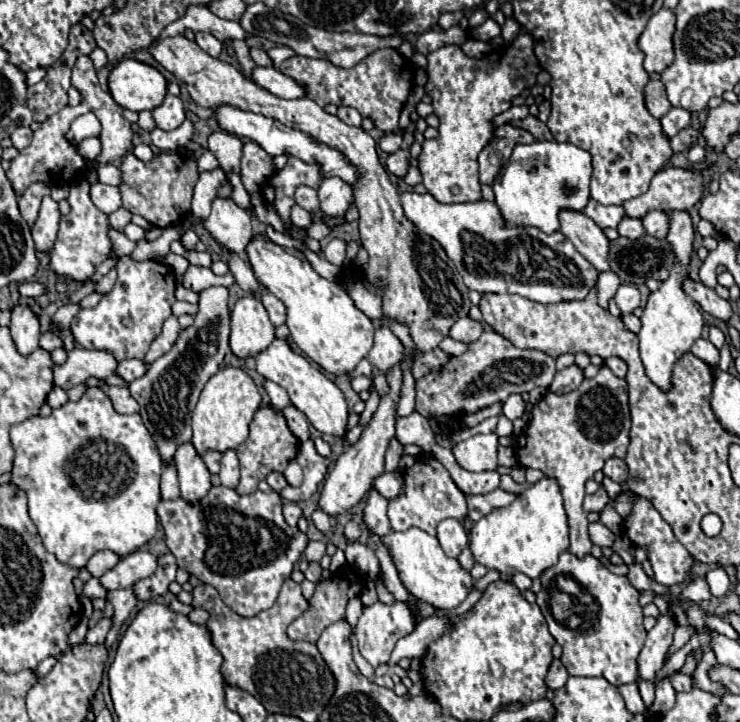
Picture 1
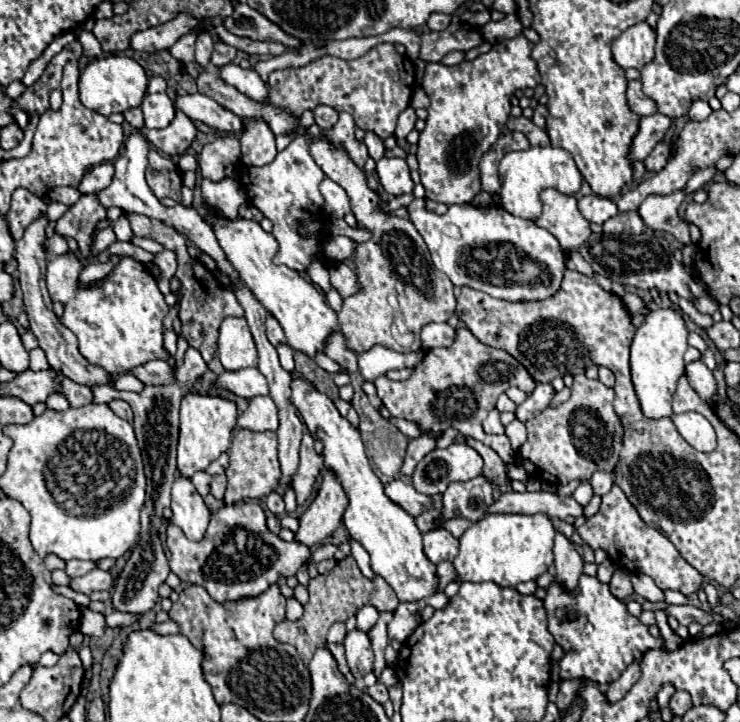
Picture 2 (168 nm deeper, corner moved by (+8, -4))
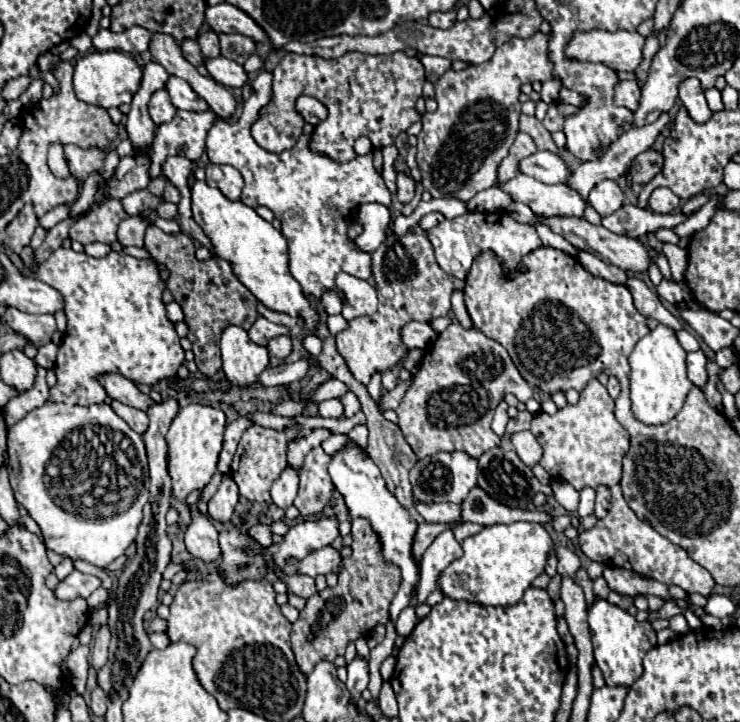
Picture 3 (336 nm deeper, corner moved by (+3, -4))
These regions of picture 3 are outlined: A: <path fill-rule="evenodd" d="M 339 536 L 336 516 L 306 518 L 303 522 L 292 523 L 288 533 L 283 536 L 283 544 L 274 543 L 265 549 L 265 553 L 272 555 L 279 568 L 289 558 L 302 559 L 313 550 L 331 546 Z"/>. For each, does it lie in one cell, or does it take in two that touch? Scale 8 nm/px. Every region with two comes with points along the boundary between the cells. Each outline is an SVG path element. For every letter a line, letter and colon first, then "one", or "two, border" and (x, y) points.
A: one

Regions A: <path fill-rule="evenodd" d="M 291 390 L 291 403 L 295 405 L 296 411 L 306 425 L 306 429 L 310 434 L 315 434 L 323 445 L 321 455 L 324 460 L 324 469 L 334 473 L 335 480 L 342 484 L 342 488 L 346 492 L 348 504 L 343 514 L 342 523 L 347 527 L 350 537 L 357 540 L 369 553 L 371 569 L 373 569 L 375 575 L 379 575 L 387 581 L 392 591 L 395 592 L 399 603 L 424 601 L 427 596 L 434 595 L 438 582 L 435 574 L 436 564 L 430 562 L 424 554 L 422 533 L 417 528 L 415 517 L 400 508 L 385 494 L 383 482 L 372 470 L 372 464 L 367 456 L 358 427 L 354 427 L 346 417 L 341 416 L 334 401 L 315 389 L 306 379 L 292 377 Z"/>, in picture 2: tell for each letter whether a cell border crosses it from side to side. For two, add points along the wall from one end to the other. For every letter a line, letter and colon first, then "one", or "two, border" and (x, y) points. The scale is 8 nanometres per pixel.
A: one

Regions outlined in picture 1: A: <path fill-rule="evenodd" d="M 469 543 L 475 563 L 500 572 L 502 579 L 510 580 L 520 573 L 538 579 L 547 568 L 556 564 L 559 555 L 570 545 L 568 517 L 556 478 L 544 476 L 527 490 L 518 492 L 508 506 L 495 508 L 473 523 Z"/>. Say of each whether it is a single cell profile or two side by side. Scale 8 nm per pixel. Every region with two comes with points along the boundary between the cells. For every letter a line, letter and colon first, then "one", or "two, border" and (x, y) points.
A: one

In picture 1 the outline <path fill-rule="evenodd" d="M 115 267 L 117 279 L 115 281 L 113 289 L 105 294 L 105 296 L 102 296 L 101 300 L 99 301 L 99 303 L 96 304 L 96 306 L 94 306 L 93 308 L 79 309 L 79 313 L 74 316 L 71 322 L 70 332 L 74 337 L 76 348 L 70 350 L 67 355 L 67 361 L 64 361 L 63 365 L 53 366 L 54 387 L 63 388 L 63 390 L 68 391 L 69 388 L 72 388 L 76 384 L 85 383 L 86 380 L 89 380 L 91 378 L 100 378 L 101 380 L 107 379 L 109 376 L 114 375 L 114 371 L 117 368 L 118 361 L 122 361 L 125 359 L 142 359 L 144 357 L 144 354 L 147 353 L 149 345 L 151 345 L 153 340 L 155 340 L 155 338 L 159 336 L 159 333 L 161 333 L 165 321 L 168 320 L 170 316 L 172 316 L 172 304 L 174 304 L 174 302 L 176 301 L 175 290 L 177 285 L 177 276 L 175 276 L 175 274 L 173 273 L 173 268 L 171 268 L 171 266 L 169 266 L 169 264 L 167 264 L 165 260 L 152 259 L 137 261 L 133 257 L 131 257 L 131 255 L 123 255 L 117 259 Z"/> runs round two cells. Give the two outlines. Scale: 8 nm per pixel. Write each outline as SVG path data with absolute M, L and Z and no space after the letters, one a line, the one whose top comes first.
M123 255L117 259L115 267L117 279L113 289L93 308L79 309L71 322L70 332L76 347L105 349L118 361L142 359L161 333L165 321L172 316L177 276L173 268L160 259L137 261L131 255Z
M73 348L63 365L53 366L54 387L68 391L91 378L107 379L114 375L117 365L115 355L105 349Z

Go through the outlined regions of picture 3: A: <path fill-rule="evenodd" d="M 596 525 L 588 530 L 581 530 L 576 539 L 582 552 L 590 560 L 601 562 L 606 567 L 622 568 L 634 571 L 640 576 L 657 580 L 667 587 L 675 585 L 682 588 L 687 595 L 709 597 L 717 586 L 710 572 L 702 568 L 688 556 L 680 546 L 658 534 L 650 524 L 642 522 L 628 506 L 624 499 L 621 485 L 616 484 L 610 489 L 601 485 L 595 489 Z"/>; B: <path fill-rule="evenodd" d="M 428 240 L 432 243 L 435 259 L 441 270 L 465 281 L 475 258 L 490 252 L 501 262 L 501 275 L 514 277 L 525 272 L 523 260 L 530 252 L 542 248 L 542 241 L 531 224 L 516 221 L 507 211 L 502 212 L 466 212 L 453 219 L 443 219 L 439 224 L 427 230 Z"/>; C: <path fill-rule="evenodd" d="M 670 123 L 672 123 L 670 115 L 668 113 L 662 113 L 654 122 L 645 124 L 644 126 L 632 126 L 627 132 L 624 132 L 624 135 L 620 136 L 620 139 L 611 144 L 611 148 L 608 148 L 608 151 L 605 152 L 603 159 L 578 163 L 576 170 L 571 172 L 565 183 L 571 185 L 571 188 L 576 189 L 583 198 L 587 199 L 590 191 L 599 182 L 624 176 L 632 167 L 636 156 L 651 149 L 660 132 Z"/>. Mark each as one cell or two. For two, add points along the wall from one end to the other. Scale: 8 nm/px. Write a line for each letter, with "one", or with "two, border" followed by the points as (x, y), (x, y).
A: two, border (609, 489), (608, 509), (602, 517), (597, 519)
B: one
C: one

